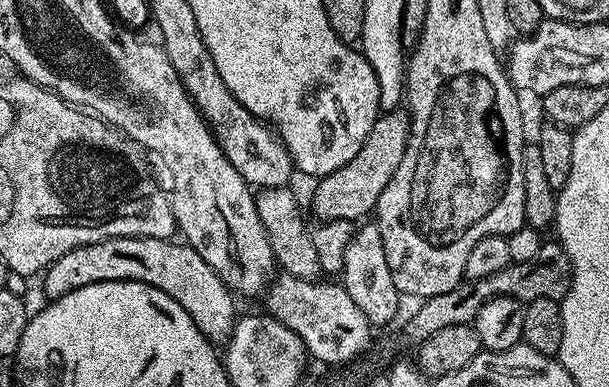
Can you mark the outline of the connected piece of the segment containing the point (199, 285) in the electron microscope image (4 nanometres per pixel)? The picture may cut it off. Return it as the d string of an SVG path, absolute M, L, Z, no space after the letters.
M114 238L101 240L97 244L85 244L81 248L73 248L73 252L65 252L65 256L47 267L42 278L47 289L46 297L51 300L77 288L85 288L85 284L102 282L144 282L153 288L161 288L165 296L177 300L177 304L189 312L193 324L197 324L199 331L213 344L226 343L237 321L236 295L223 283L221 276L217 276L217 272L201 260L193 247L179 240Z

